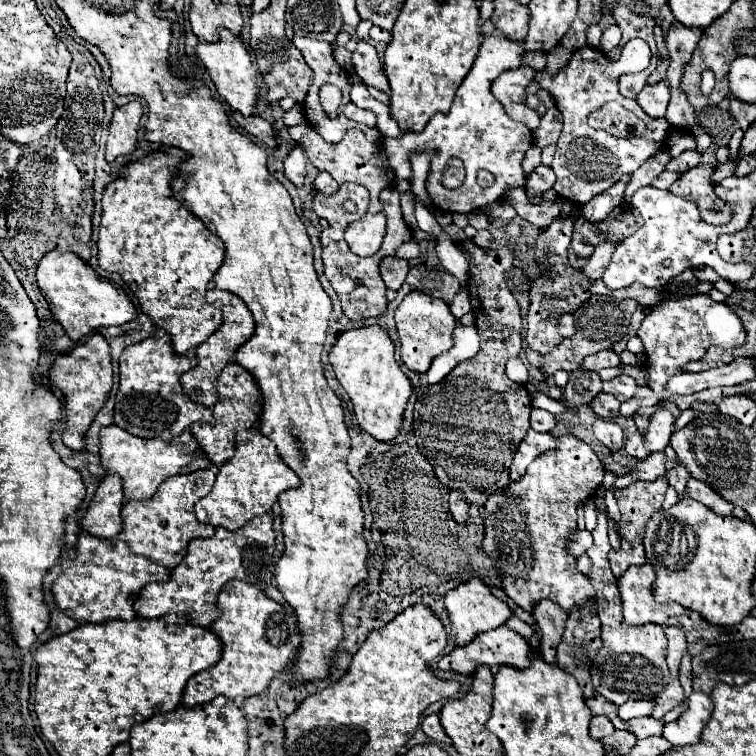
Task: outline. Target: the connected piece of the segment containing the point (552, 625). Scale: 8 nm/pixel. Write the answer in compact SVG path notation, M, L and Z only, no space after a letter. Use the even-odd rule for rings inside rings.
M540 601L534 605L534 619L540 627L540 653L546 663L556 663L556 647L564 633L566 615L560 605L550 601Z

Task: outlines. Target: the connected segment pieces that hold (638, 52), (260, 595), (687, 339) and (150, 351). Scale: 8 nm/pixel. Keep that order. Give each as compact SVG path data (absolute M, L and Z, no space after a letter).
M630 39L622 47L622 55L618 61L610 61L600 49L586 45L580 51L574 51L568 67L562 69L558 75L550 77L546 69L536 71L534 81L538 81L542 85L542 89L550 91L550 95L556 101L556 107L560 109L560 113L564 117L564 129L562 129L560 139L556 143L556 155L552 161L552 171L556 173L554 191L558 191L558 197L568 199L570 203L584 205L592 197L596 197L602 191L606 191L608 187L612 187L624 175L634 173L646 159L650 159L656 151L660 151L662 143L648 141L644 137L618 139L618 137L612 137L604 131L592 129L586 123L588 113L594 109L600 109L606 101L618 101L628 111L642 115L644 121L656 121L656 119L650 119L634 99L626 99L618 91L618 77L622 73L644 71L648 65L650 65L648 43L642 39Z
M240 579L226 583L218 595L218 607L222 609L222 615L212 623L212 631L222 641L222 659L208 671L200 671L188 679L182 697L184 707L208 703L218 695L228 699L258 695L268 687L274 673L282 671L288 665L288 659L296 653L296 643L292 639L296 635L294 615L252 583Z
M692 295L682 299L670 299L656 305L638 329L638 337L644 343L646 367L650 373L650 389L660 393L664 391L668 377L680 373L680 367L692 359L702 359L710 345L720 347L738 347L746 339L746 331L740 323L740 317L726 305L716 303L708 295Z
M170 335L148 337L126 347L120 355L120 387L116 395L114 423L136 437L160 437L166 441L178 437L196 421L214 423L210 407L194 403L180 383L180 375L196 365L196 355L178 355L174 351Z

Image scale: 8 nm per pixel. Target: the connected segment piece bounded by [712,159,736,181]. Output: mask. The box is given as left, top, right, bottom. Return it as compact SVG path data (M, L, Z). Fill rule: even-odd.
M728 159L728 163L716 165L716 171L714 171L712 179L714 179L714 181L722 181L722 179L730 177L730 175L734 173L734 167L736 167L736 161L730 161L730 159Z

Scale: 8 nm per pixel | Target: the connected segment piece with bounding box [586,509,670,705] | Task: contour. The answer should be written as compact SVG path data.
M598 511L598 527L594 529L594 545L586 551L592 559L592 571L588 577L596 587L596 611L602 623L602 649L596 653L592 663L592 683L594 689L604 695L608 701L622 705L628 699L656 699L660 691L668 685L668 667L666 667L666 635L660 625L638 625L632 627L622 619L622 601L620 591L616 587L616 577L608 567L608 551L612 549L608 543L606 529L606 513Z

